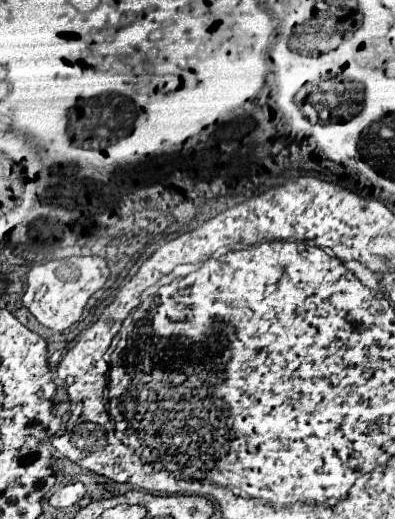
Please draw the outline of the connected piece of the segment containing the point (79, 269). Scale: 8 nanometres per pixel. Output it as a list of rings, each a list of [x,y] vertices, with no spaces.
[[[67,257],[33,265],[27,273],[27,291],[23,295],[23,305],[41,325],[53,331],[65,331],[81,317],[89,297],[103,287],[107,277],[109,267],[103,257]]]

